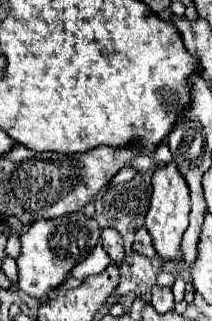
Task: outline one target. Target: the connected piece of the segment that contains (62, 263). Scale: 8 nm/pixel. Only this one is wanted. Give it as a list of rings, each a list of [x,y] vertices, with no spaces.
[[[70,213],[56,219],[40,219],[28,225],[20,235],[20,255],[16,257],[18,265],[18,287],[26,291],[30,297],[44,299],[50,289],[62,283],[68,271],[78,263],[84,261],[90,251],[100,241],[100,227],[92,217],[84,213]]]

